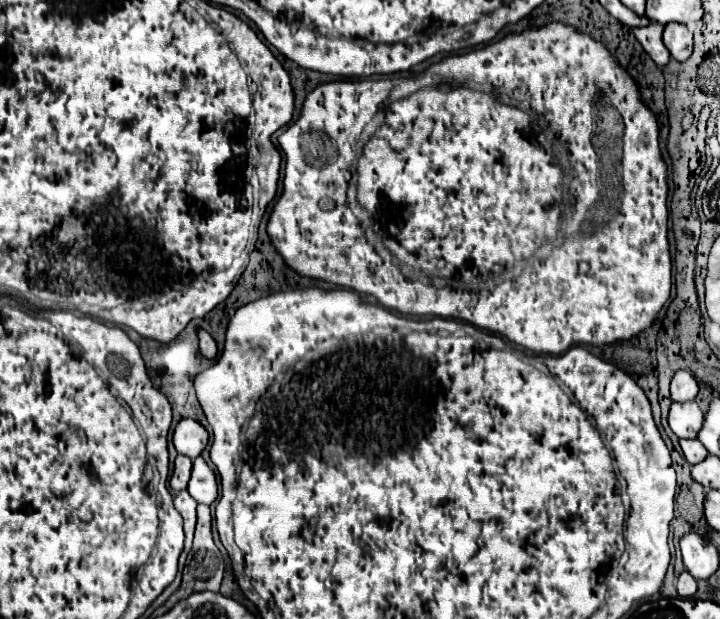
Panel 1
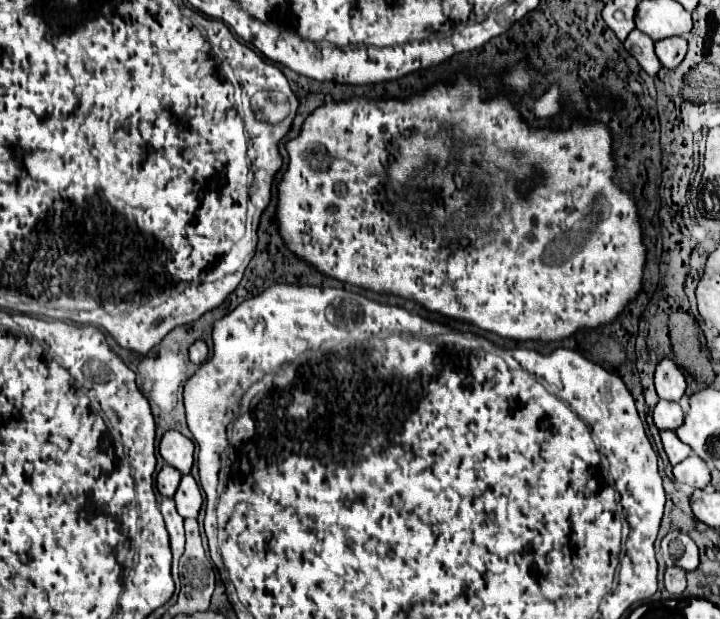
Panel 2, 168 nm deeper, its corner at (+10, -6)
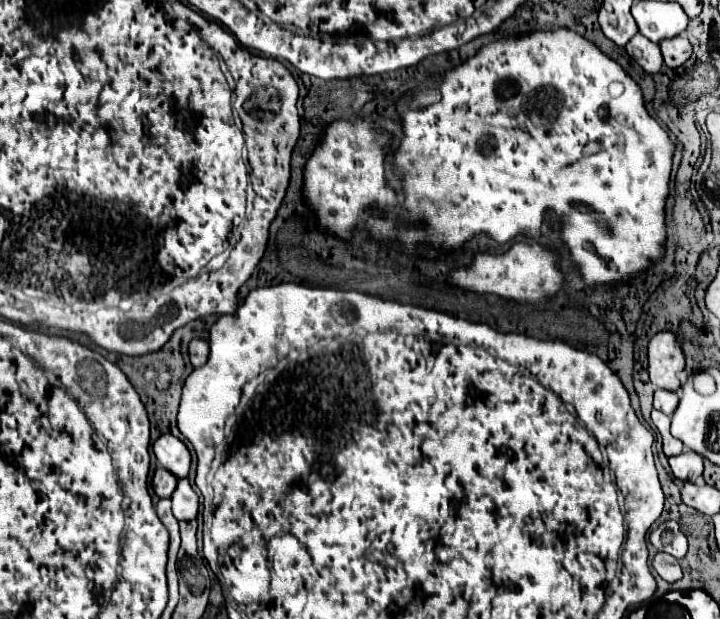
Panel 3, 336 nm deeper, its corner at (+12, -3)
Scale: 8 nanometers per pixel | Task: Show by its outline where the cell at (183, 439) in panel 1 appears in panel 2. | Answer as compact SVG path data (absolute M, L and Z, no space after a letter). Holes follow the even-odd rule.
M168 430L168 432L162 436L160 456L166 460L166 464L174 466L178 472L190 474L190 468L192 468L192 462L194 462L192 454L194 454L194 444L192 444L192 440L188 440L188 438L182 436L180 432Z

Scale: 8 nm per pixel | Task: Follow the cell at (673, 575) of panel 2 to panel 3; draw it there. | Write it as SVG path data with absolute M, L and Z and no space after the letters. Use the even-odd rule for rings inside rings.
M658 553L656 557L654 557L654 569L656 569L656 573L664 579L664 581L668 581L668 583L676 583L676 581L680 581L682 579L682 569L680 569L680 563L672 557L672 555L668 555L668 553Z

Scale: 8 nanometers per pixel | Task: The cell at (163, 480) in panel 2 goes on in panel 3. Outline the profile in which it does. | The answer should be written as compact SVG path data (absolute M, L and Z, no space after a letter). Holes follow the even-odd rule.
M158 467L152 477L152 489L158 497L170 497L176 489L176 483L178 479L172 473L168 473L164 467Z

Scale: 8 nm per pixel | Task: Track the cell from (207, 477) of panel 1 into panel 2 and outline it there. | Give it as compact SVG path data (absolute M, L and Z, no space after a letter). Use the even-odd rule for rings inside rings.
M190 474L182 476L182 482L174 494L174 502L182 518L198 518L198 512L202 506L202 494L196 480Z

